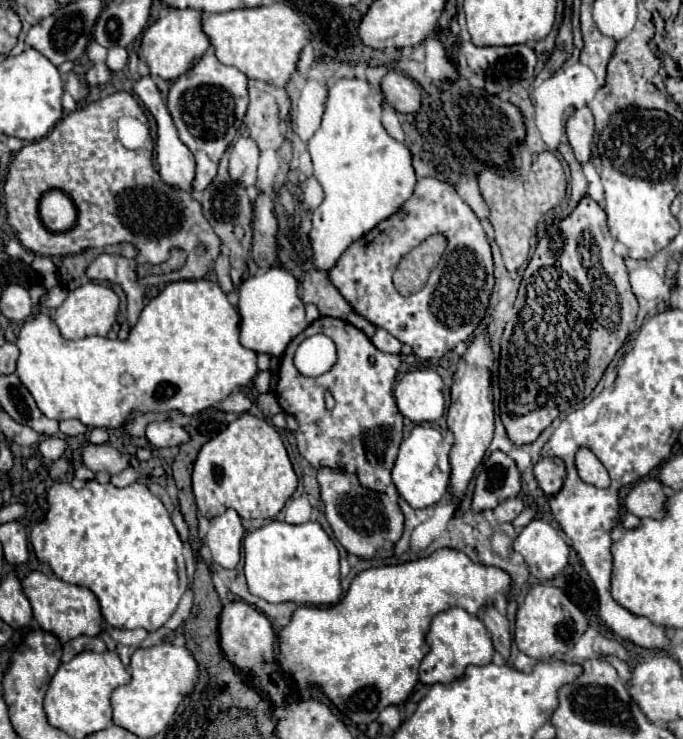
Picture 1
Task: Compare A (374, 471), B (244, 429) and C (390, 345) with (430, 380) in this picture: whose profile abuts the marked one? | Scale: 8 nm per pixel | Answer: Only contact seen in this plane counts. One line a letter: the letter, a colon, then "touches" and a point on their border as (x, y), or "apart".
A: touches (394, 398)
B: apart
C: apart

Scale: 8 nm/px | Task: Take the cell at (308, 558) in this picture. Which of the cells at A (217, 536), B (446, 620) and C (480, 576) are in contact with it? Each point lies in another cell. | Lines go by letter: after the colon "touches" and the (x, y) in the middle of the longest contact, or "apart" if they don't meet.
A: touches (242, 540)
B: apart
C: touches (322, 606)

